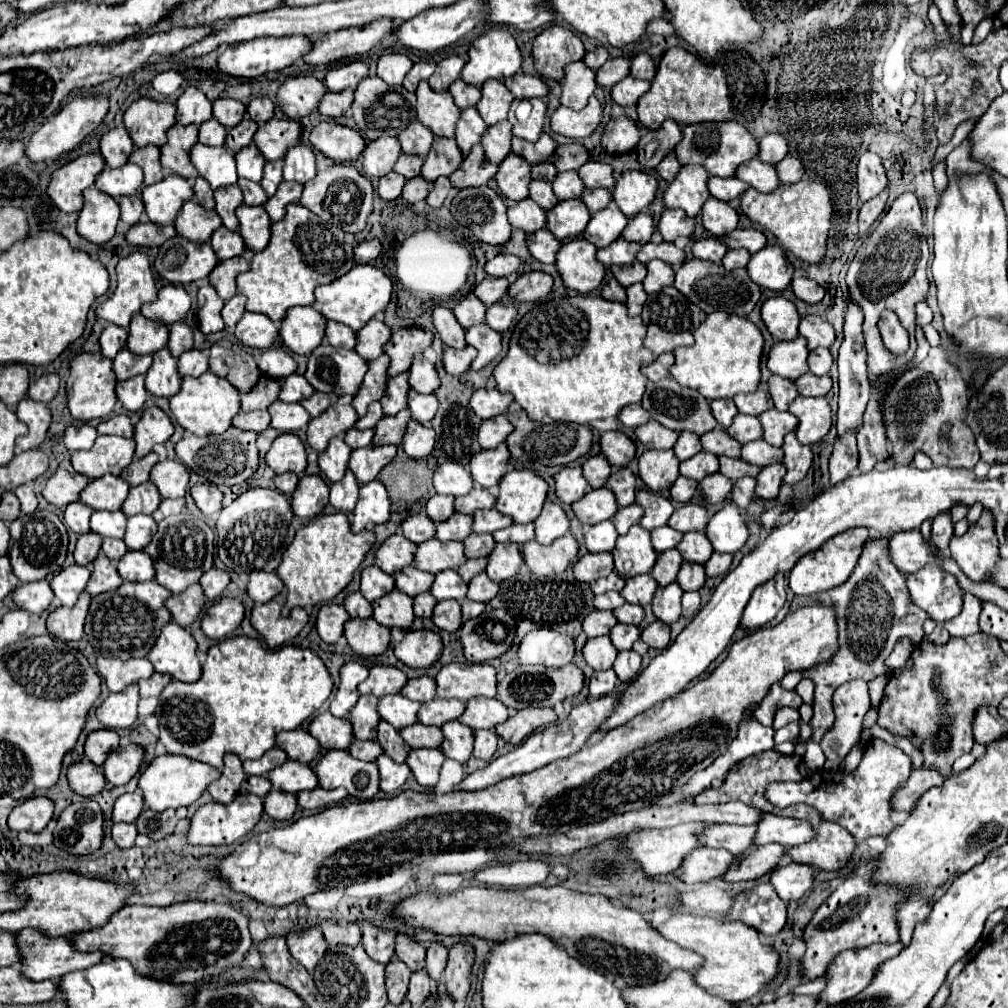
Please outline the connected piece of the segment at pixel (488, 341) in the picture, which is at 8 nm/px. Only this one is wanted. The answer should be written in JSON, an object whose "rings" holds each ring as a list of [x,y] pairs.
{"rings":[[[485,323],[469,327],[465,333],[465,341],[467,341],[467,345],[471,345],[479,351],[479,355],[471,363],[471,369],[475,369],[475,371],[483,369],[487,363],[491,363],[501,353],[501,333],[493,331]]]}

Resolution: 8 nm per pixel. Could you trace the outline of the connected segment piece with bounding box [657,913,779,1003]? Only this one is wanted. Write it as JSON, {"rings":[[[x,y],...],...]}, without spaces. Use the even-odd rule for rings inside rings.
{"rings":[[[679,913],[673,915],[667,923],[657,925],[657,929],[665,939],[677,943],[683,949],[691,949],[705,959],[695,979],[711,995],[721,995],[725,1001],[739,1003],[755,997],[779,973],[779,953],[771,945],[763,945],[757,931],[741,921],[719,921],[711,917]]]}

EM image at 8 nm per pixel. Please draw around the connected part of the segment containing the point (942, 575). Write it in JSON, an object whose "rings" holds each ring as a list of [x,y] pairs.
{"rings":[[[923,567],[907,575],[907,587],[913,603],[925,609],[933,621],[949,621],[963,609],[963,589],[941,567]]]}

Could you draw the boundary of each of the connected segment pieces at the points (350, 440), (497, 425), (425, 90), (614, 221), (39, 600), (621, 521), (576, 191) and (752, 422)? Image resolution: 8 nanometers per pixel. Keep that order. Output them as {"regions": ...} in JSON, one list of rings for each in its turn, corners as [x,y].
{"regions":[[[[349,429],[347,433],[345,433],[345,443],[351,447],[351,449],[359,449],[359,447],[365,447],[365,445],[369,445],[371,443],[371,439],[373,439],[373,429],[367,429],[367,431],[359,431],[359,429]]],[[[497,415],[497,417],[487,419],[487,421],[481,423],[477,439],[479,439],[479,445],[483,449],[493,449],[499,443],[503,443],[511,431],[513,431],[513,425],[507,421],[507,417]]],[[[421,81],[417,91],[417,117],[439,137],[453,137],[459,119],[459,107],[447,91],[433,91],[427,81]]],[[[611,203],[603,211],[597,211],[591,215],[583,231],[583,237],[589,243],[593,243],[597,249],[601,249],[609,245],[613,239],[619,239],[625,225],[627,225],[627,217],[621,215],[621,211],[617,211],[617,207]]],[[[47,579],[33,581],[33,583],[21,583],[17,591],[11,593],[17,607],[29,611],[29,613],[41,613],[49,607],[53,599],[53,591],[49,587]]],[[[633,503],[633,505],[629,505],[629,507],[621,507],[621,509],[613,515],[611,521],[613,521],[613,525],[617,527],[617,533],[619,533],[619,535],[625,535],[627,529],[629,529],[633,523],[637,523],[641,515],[643,515],[641,507]]],[[[563,171],[557,173],[557,177],[551,181],[553,193],[557,195],[557,199],[575,199],[581,197],[581,191],[585,189],[585,185],[581,183],[577,171]]],[[[737,415],[733,419],[733,423],[725,429],[733,439],[737,439],[739,443],[749,443],[749,441],[755,441],[755,439],[761,439],[763,437],[763,431],[761,431],[761,423],[757,417],[753,415]]]]}

